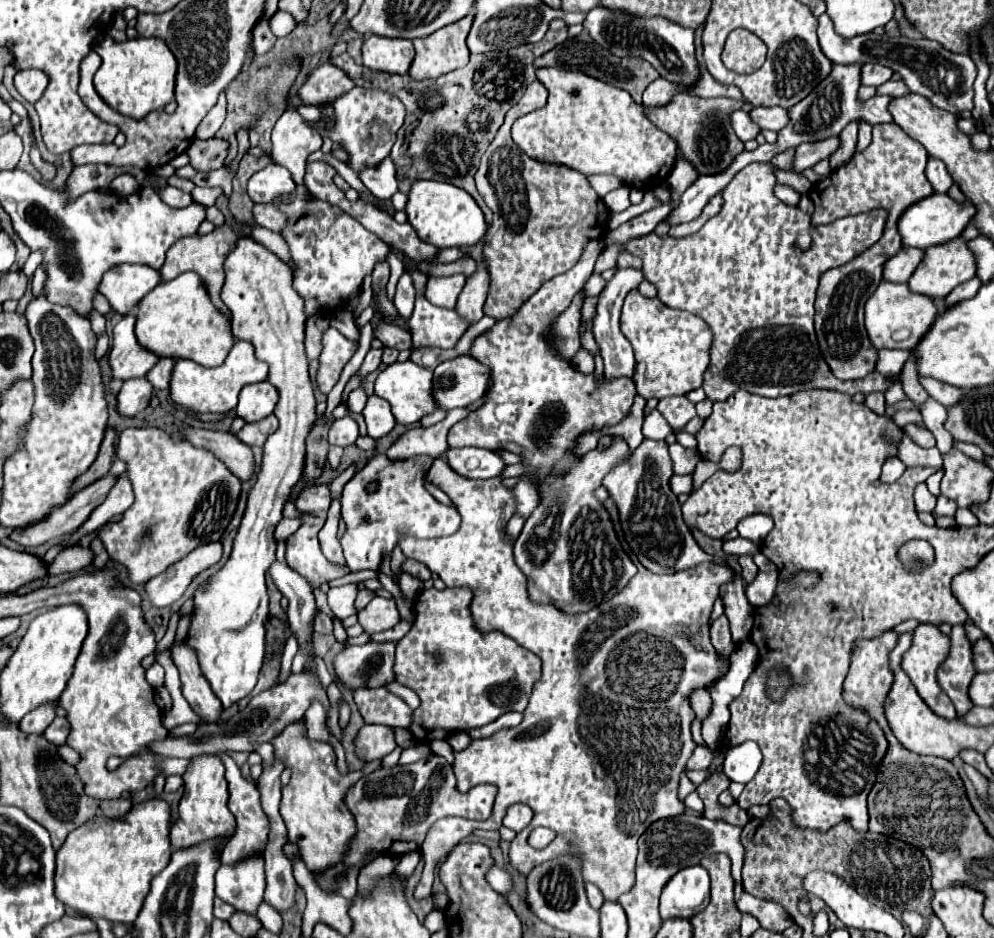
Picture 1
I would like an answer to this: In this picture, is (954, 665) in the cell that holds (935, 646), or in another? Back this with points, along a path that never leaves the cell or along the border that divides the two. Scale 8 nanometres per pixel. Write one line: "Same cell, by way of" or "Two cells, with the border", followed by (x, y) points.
Two cells, with the border (950, 636), (950, 654), (944, 659), (943, 665), (938, 669), (937, 678), (944, 693), (953, 701), (958, 717)

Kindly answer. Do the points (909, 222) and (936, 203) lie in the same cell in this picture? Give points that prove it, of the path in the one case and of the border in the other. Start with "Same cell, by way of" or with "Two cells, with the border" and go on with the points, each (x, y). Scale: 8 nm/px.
Same cell, by way of (922, 214)

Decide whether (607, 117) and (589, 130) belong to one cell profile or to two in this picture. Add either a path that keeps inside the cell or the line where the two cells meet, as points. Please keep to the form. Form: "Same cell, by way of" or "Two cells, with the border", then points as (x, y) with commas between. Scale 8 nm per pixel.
Same cell, by way of (593, 124)

